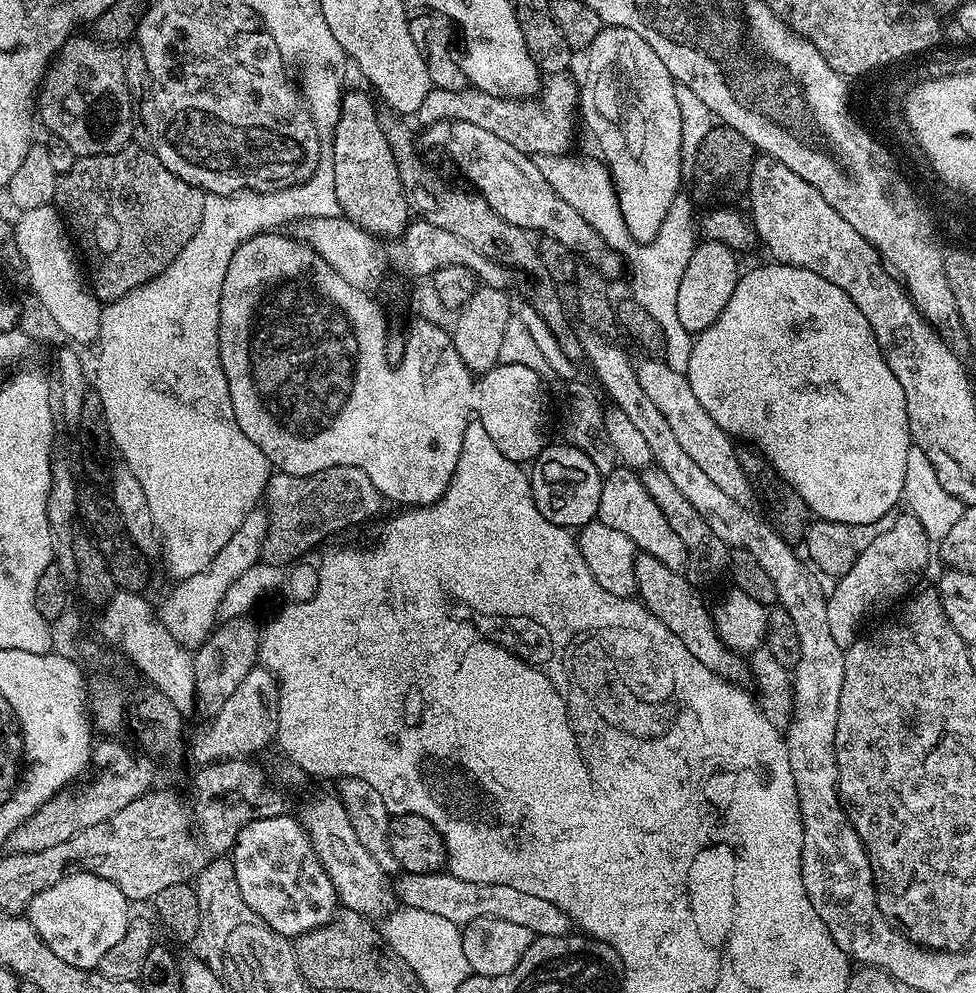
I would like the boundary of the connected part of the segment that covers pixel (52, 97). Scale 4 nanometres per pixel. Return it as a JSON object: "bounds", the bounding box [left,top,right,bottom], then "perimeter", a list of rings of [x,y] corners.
{"bounds":[38,34,134,158],"perimeter":[[[73,34],[48,65],[38,89],[38,120],[70,146],[77,158],[105,156],[129,147],[134,101],[127,88],[125,57],[119,47],[101,44],[95,35]]]}

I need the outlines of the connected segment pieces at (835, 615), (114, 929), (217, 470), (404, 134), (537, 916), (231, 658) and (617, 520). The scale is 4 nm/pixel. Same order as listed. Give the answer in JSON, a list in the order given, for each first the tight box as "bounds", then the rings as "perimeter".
[{"bounds":[826,511,930,650],"perimeter":[[[910,511],[901,512],[901,516],[895,517],[890,530],[883,531],[870,546],[858,552],[854,566],[850,566],[848,573],[833,583],[836,585],[832,592],[830,588],[827,593],[826,623],[840,648],[847,650],[858,639],[865,627],[863,624],[875,612],[888,607],[891,609],[897,602],[903,601],[917,587],[916,579],[928,564],[930,541],[922,522],[918,522],[916,515]]]},{"bounds":[26,870,130,970],"perimeter":[[[77,870],[35,896],[26,909],[26,919],[34,926],[34,930],[38,930],[44,944],[50,946],[58,958],[62,958],[62,962],[70,962],[70,966],[75,968],[96,970],[102,962],[102,954],[106,954],[106,950],[113,948],[122,939],[122,934],[126,934],[130,919],[128,908],[130,901],[124,897],[122,890],[118,890],[118,886],[114,886],[114,882],[106,882],[106,878]]]},{"bounds":[94,159,341,582],"perimeter":[[[321,159],[320,165],[316,167],[312,176],[306,178],[301,184],[295,184],[289,188],[283,188],[277,192],[254,192],[245,190],[226,194],[225,196],[205,195],[204,206],[202,208],[202,222],[200,229],[194,234],[191,244],[182,246],[182,250],[150,282],[130,290],[122,298],[118,298],[111,306],[105,307],[102,312],[102,341],[104,340],[104,357],[100,360],[100,381],[94,384],[94,390],[102,398],[102,407],[104,408],[104,417],[108,423],[108,434],[111,443],[120,451],[119,459],[128,465],[128,469],[138,478],[142,486],[143,493],[146,494],[146,506],[150,506],[150,518],[154,518],[157,533],[163,541],[162,557],[164,564],[168,567],[168,572],[173,577],[173,581],[179,582],[190,578],[190,574],[198,574],[207,564],[216,556],[217,548],[226,546],[230,534],[242,526],[246,514],[250,514],[252,509],[261,503],[265,495],[268,478],[270,475],[270,465],[266,454],[256,450],[254,446],[246,446],[246,441],[238,438],[236,433],[236,424],[230,423],[230,410],[228,409],[228,391],[230,388],[224,388],[224,376],[220,376],[220,364],[216,364],[216,296],[220,296],[220,285],[226,282],[226,270],[230,266],[230,258],[234,250],[242,241],[247,240],[249,236],[256,236],[260,232],[271,232],[273,230],[283,229],[283,224],[291,225],[297,220],[306,218],[334,218],[341,215],[338,206],[338,194],[334,190],[334,166],[331,159]]]},{"bounds":[380,110,585,362],"perimeter":[[[391,110],[380,112],[382,134],[386,134],[386,142],[390,142],[390,150],[394,154],[394,162],[402,178],[402,190],[408,199],[409,209],[419,219],[430,222],[434,226],[442,226],[442,230],[450,230],[450,234],[458,234],[462,242],[470,242],[474,250],[478,250],[486,258],[503,264],[505,268],[509,270],[517,268],[520,272],[529,272],[536,279],[536,285],[532,288],[532,299],[530,299],[531,308],[542,316],[542,320],[560,340],[566,358],[573,362],[583,361],[585,355],[581,337],[575,336],[568,329],[568,316],[560,305],[560,296],[556,293],[557,285],[550,278],[550,274],[546,274],[537,245],[534,240],[531,240],[533,237],[525,229],[506,222],[506,218],[497,214],[490,206],[490,202],[486,202],[486,198],[482,198],[479,192],[469,190],[467,187],[451,188],[450,185],[443,184],[424,165],[423,158],[416,153],[416,136],[412,133],[411,126],[404,120],[407,119],[401,118]]]},{"bounds":[394,870,572,936],"perimeter":[[[442,870],[430,874],[403,873],[398,879],[394,894],[403,907],[437,914],[459,926],[469,924],[475,918],[494,917],[524,925],[534,936],[565,936],[572,926],[569,917],[558,910],[558,906],[522,894],[506,883],[469,882]]]},{"bounds":[192,615,261,708],"perimeter":[[[243,615],[229,617],[225,619],[226,622],[221,621],[211,635],[195,649],[192,665],[196,694],[202,704],[206,703],[210,708],[220,707],[257,665],[261,629],[250,619],[252,618]]]},{"bounds":[598,466,688,572],"perimeter":[[[616,466],[611,473],[603,477],[598,498],[598,519],[613,530],[619,530],[634,542],[643,555],[652,556],[662,566],[675,572],[681,571],[688,563],[688,551],[682,546],[682,538],[674,534],[670,522],[666,522],[666,514],[658,510],[658,502],[646,490],[641,473],[628,467]]]}]

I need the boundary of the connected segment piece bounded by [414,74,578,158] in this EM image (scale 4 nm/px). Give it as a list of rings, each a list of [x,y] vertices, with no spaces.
[[[560,74],[543,85],[538,98],[521,98],[512,100],[508,96],[495,96],[471,86],[460,92],[454,90],[442,90],[433,88],[426,94],[422,104],[414,114],[415,119],[420,119],[425,126],[436,124],[439,120],[461,120],[462,122],[474,122],[474,126],[482,126],[482,130],[490,130],[490,134],[498,134],[502,142],[510,142],[519,152],[527,152],[535,158],[542,154],[565,155],[569,151],[572,139],[576,136],[576,124],[578,128],[578,84],[571,80],[571,75]]]

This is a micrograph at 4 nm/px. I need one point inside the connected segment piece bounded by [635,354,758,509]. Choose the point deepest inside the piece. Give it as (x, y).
(713, 450)

